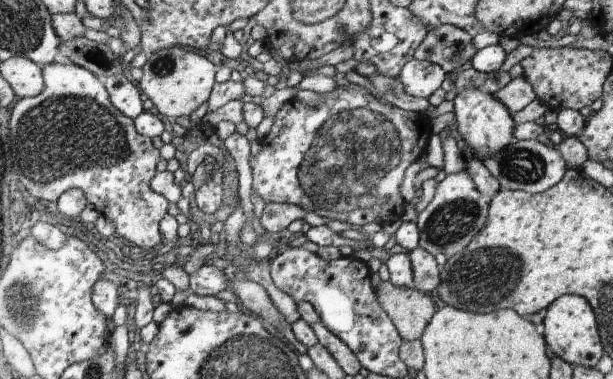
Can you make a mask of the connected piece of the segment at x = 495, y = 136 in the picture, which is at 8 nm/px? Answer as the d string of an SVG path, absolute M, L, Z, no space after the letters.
M462 88L456 91L454 98L454 117L457 124L456 130L470 146L470 155L482 159L500 152L502 148L506 148L513 141L513 129L515 123L513 116L509 114L508 108L498 100L495 95L487 94L481 89Z

